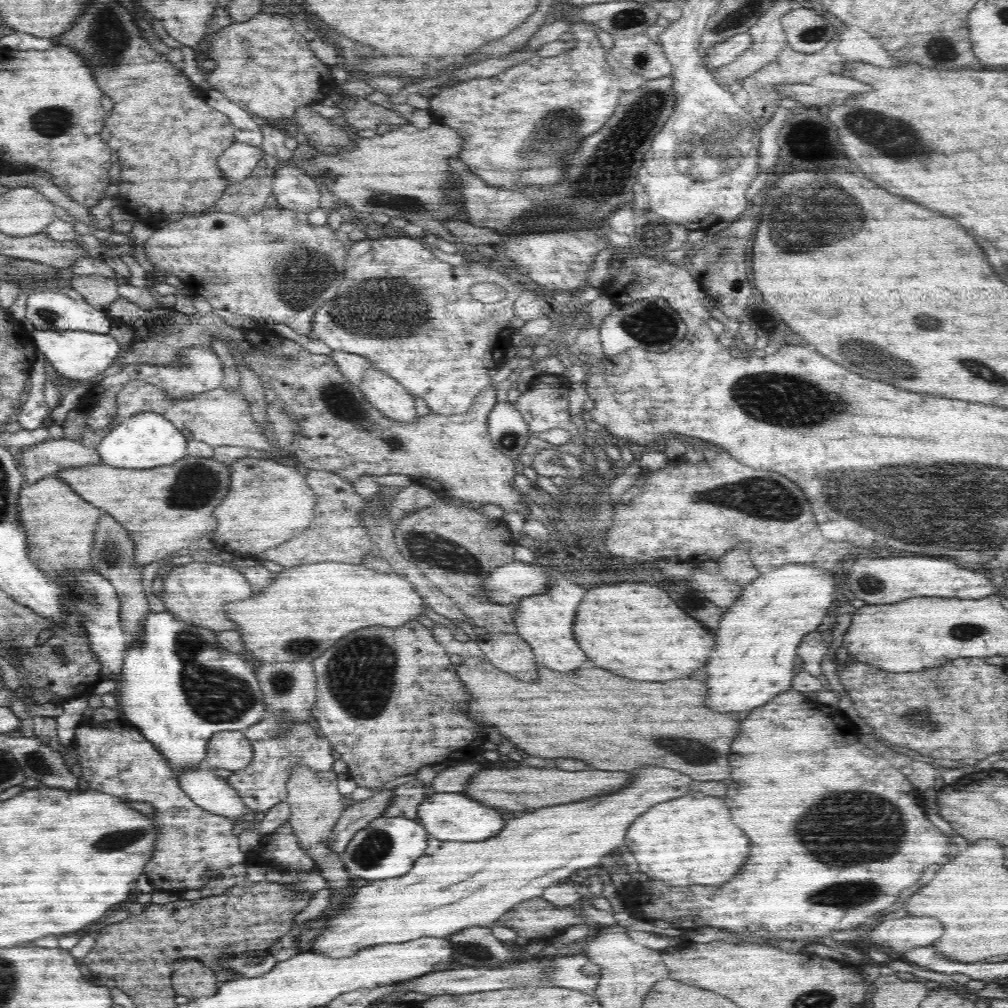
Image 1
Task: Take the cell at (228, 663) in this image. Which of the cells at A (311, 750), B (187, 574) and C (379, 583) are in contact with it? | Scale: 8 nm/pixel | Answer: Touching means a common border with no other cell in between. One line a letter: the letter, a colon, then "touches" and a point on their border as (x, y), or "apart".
A: touches (253, 723)
B: touches (189, 622)
C: touches (251, 658)

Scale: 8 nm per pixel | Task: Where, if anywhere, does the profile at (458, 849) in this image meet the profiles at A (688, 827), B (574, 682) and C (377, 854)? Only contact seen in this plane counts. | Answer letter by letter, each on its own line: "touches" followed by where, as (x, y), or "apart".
A: touches (648, 809)
B: touches (666, 768)
C: touches (403, 874)

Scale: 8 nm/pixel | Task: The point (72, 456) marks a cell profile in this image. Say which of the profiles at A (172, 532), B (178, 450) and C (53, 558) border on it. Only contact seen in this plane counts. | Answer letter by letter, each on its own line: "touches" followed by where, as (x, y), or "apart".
A: touches (77, 467)
B: touches (99, 456)
C: touches (40, 478)

